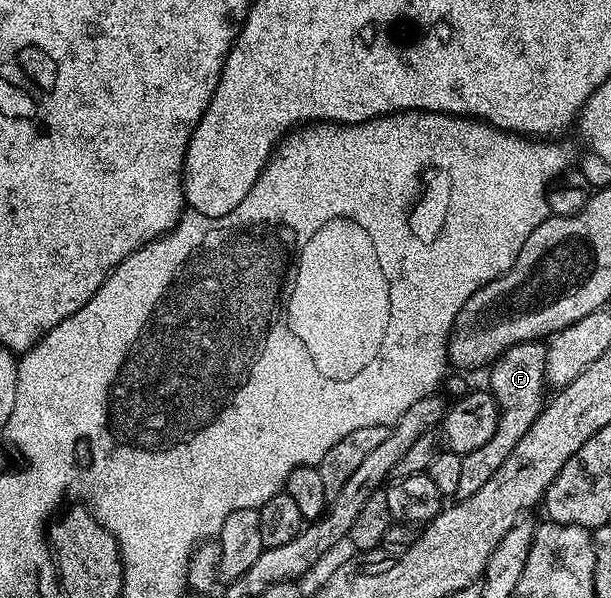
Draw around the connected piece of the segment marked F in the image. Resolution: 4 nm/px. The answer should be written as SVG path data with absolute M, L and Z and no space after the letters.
M524 341L499 355L493 362L489 373L488 392L493 394L497 400L497 406L501 409L499 423L495 427L495 435L483 447L476 451L464 454L461 462L461 474L459 478L459 491L455 494L456 500L471 499L475 491L480 491L483 486L491 480L491 475L503 467L503 462L511 451L515 451L515 446L519 444L519 439L527 435L527 427L535 423L535 419L540 415L542 409L547 404L547 366L549 363L549 350L541 341Z

